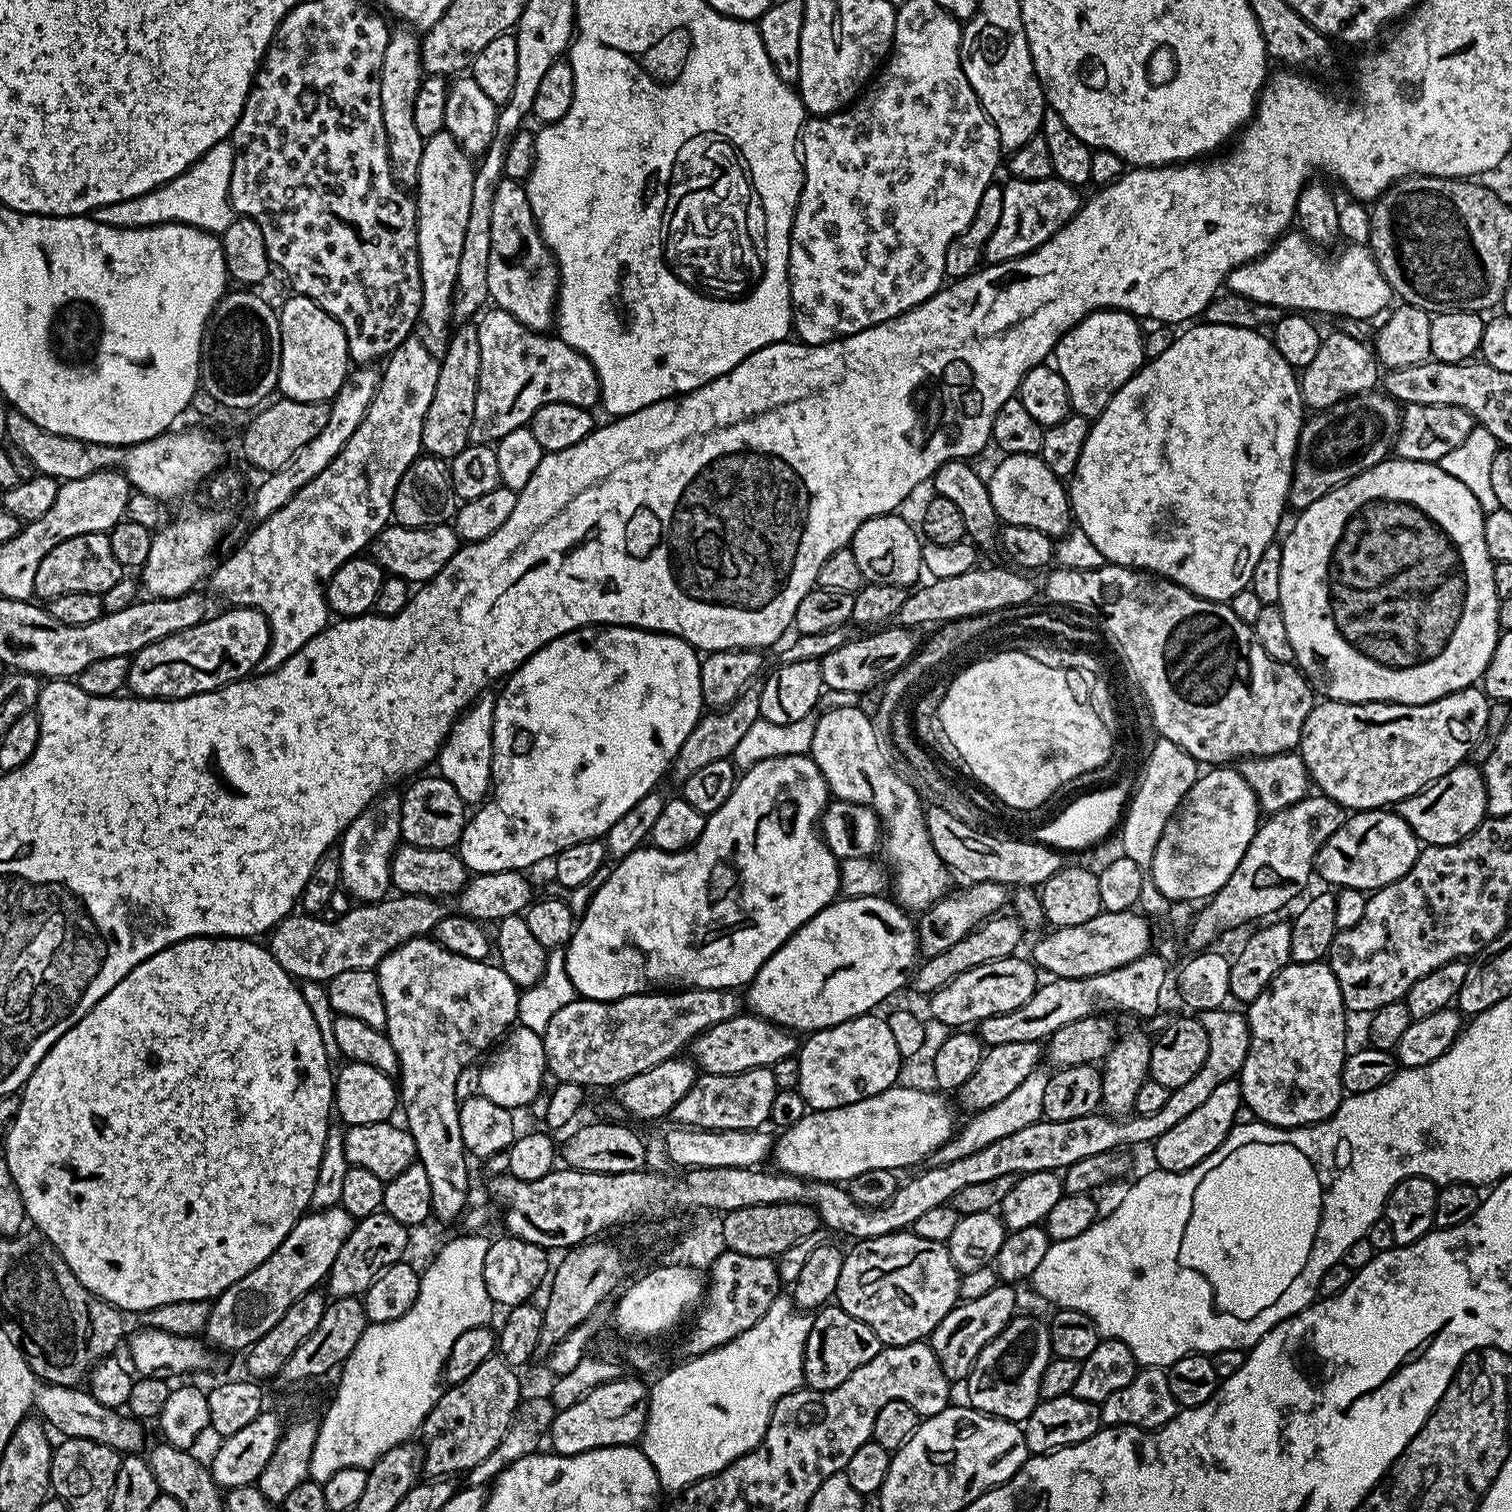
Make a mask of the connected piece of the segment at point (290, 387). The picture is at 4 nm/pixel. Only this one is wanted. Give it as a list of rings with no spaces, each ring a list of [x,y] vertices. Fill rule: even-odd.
[[[289,295],[284,305],[279,305],[280,317],[280,383],[278,392],[281,397],[298,402],[314,402],[323,404],[331,402],[338,394],[338,390],[350,376],[350,361],[348,358],[348,343],[342,326],[333,316],[326,314],[310,298]]]

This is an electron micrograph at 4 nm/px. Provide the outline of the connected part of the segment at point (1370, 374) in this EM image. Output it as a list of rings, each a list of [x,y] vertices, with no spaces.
[[[1329,331],[1320,341],[1314,362],[1310,362],[1310,366],[1306,366],[1298,376],[1305,405],[1312,410],[1329,408],[1339,400],[1347,400],[1349,396],[1373,391],[1378,384],[1376,368],[1378,369],[1376,353],[1367,343],[1355,341],[1344,333]]]

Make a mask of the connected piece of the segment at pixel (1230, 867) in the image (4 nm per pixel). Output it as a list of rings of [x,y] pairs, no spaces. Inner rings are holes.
[[[1212,766],[1200,774],[1192,789],[1184,796],[1183,804],[1165,826],[1165,832],[1154,850],[1153,866],[1150,873],[1154,885],[1162,892],[1166,900],[1200,900],[1207,901],[1215,896],[1216,891],[1238,870],[1238,862],[1242,862],[1242,854],[1246,854],[1246,846],[1254,838],[1257,828],[1262,823],[1262,809],[1256,800],[1256,791],[1246,782],[1239,770],[1232,766]]]

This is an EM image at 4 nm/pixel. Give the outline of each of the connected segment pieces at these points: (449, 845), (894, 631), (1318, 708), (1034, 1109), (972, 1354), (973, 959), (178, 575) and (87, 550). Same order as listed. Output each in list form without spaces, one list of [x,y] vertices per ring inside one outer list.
[[[428,775],[413,779],[409,783],[413,784],[400,796],[400,839],[403,843],[419,848],[455,849],[464,833],[466,806],[462,798],[458,798],[458,790],[454,790],[454,786],[450,786],[450,782],[446,782],[444,776]]]
[[[884,626],[860,635],[838,646],[838,650],[830,650],[830,654],[819,661],[822,682],[827,691],[867,693],[867,688],[883,685],[888,677],[902,670],[918,647],[917,633],[911,628]]]
[[[1480,686],[1463,688],[1425,704],[1348,704],[1345,700],[1330,699],[1320,703],[1310,710],[1302,726],[1298,754],[1306,766],[1309,781],[1346,810],[1384,810],[1398,806],[1438,778],[1450,774],[1479,746],[1488,728],[1490,707],[1488,695]]]
[[[1042,1068],[1036,1069],[1002,1102],[988,1107],[986,1111],[973,1113],[961,1131],[959,1129],[939,1150],[932,1153],[931,1165],[942,1165],[966,1158],[975,1151],[982,1150],[983,1147],[990,1146],[991,1143],[998,1142],[999,1139],[1006,1138],[1007,1135],[1014,1134],[1015,1131],[1022,1130],[1023,1127],[1036,1124],[1037,1121],[1043,1119],[1043,1091],[1049,1077],[1047,1071],[1044,1071],[1045,1069]]]
[[[997,1282],[994,1290],[982,1294],[982,1298],[957,1303],[956,1307],[950,1310],[950,1314],[946,1314],[942,1322],[938,1322],[931,1334],[930,1343],[938,1358],[938,1366],[942,1366],[942,1374],[946,1374],[949,1382],[967,1381],[978,1354],[982,1354],[989,1342],[998,1338],[998,1334],[1002,1334],[1012,1317],[1017,1315],[1016,1292],[1013,1285]]]
[[[1000,914],[995,918],[985,920],[973,932],[966,934],[966,938],[962,938],[962,942],[950,946],[950,950],[946,950],[943,954],[927,957],[917,967],[910,981],[911,987],[914,986],[925,994],[931,994],[942,986],[946,986],[954,978],[958,978],[958,974],[966,974],[966,970],[974,970],[974,966],[982,966],[986,962],[998,962],[1007,956],[1017,955],[1016,947],[1023,942],[1026,929],[1015,915],[1004,915]]]
[[[188,512],[185,516],[180,516],[177,520],[172,520],[167,524],[168,521],[153,535],[150,558],[145,562],[142,569],[142,575],[144,575],[144,584],[142,580],[143,591],[145,588],[148,591],[145,593],[157,600],[184,596],[197,587],[196,583],[203,576],[205,579],[211,573],[214,567],[212,555],[215,554],[216,547],[219,546],[220,539],[223,538],[224,531],[228,528],[228,520],[220,512]]]
[[[108,533],[78,534],[78,538],[70,538],[66,542],[58,542],[46,558],[42,558],[38,566],[38,575],[34,577],[34,593],[41,601],[53,600],[67,592],[82,594],[98,594],[103,596],[114,582],[126,575],[126,569],[120,565],[118,558],[110,551]]]

